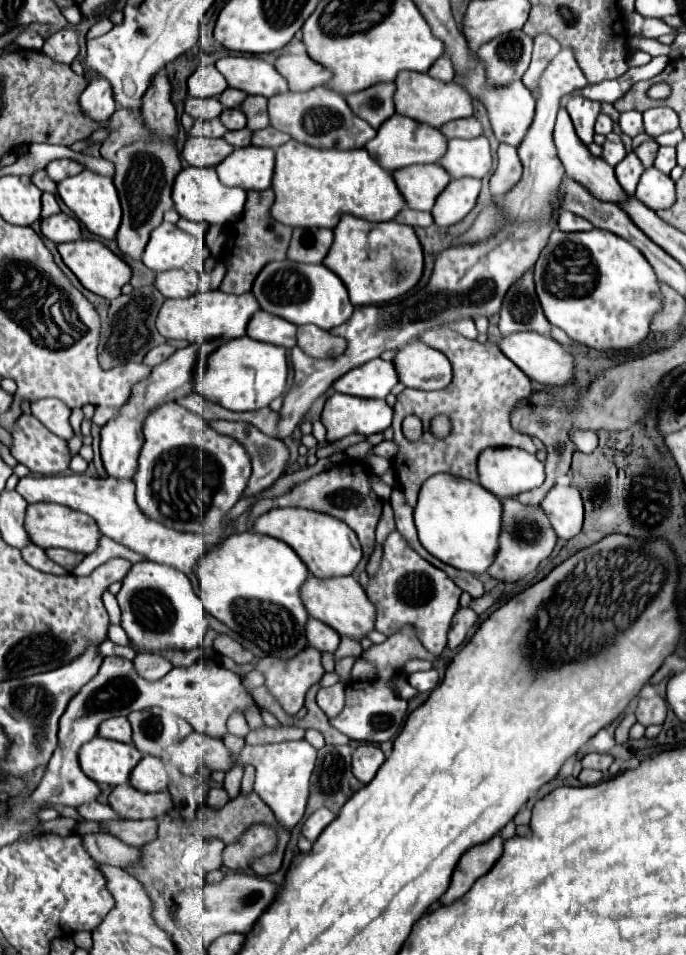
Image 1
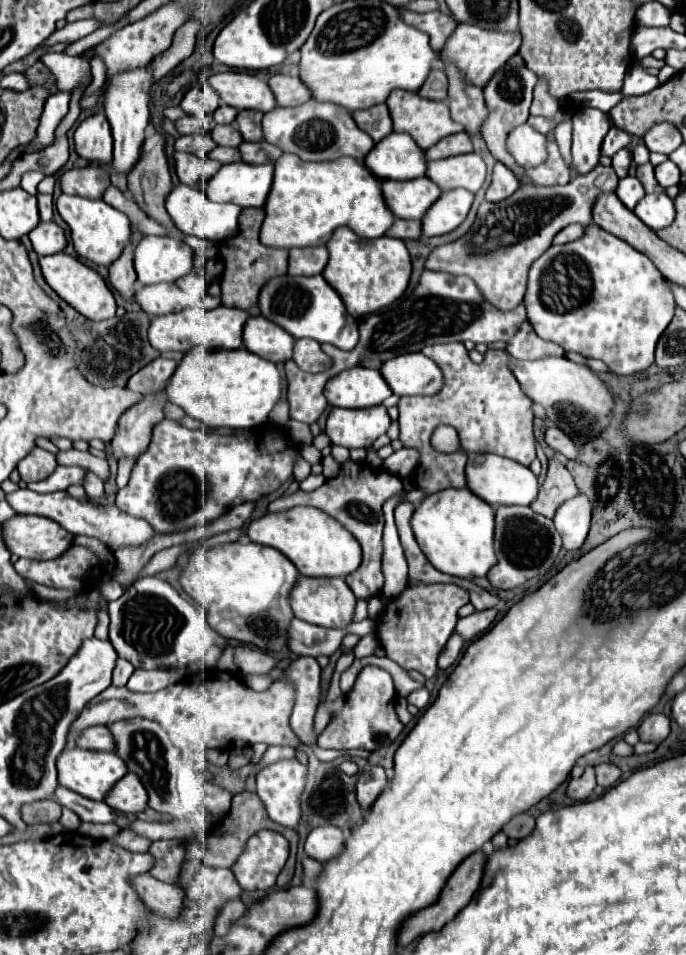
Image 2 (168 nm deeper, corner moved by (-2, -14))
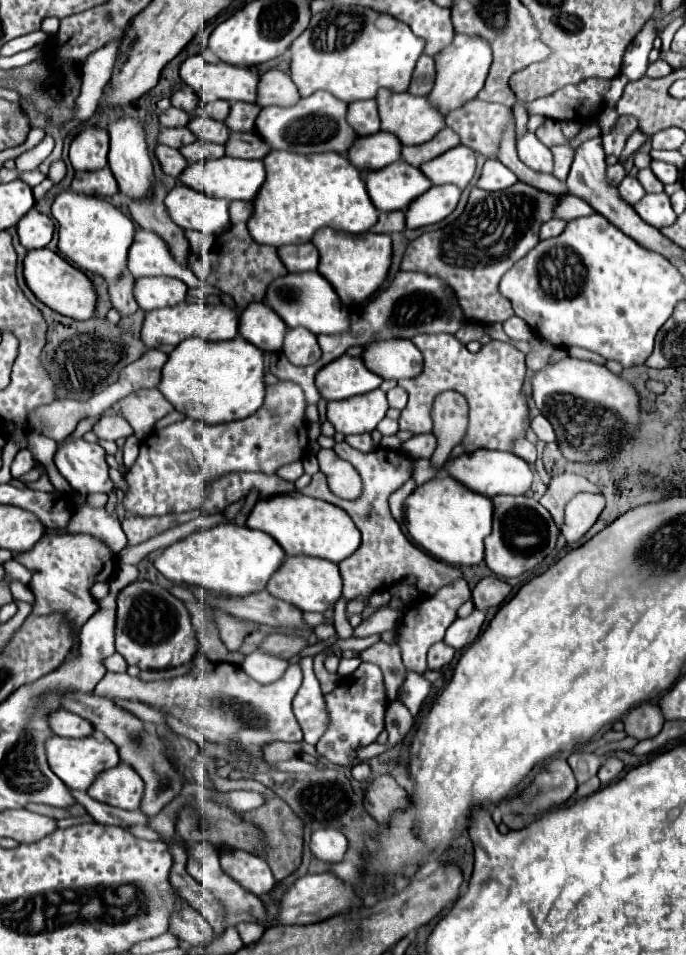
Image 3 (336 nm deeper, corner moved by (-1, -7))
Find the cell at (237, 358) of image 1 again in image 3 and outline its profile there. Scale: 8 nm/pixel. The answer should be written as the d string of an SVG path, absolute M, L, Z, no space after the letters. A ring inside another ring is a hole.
M236 335L232 341L218 341L210 343L198 337L190 337L182 341L166 361L166 367L162 369L162 379L158 383L160 393L174 405L176 411L184 413L186 417L218 425L228 421L238 421L250 417L264 401L264 357L258 347Z

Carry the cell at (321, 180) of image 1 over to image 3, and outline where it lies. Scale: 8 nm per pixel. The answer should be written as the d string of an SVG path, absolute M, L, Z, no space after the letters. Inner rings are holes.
M270 151L262 159L262 163L266 167L266 181L252 201L254 215L250 215L248 219L248 231L256 239L256 243L274 247L290 243L306 243L320 227L334 227L336 231L346 231L346 233L364 233L376 223L378 211L366 193L362 173L344 155L340 153L298 155L288 151Z

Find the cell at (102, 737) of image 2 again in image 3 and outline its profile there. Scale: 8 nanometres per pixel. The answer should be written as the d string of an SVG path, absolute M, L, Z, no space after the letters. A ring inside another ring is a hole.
M64 709L54 711L54 715L48 719L48 723L50 723L52 733L60 735L60 737L88 737L94 733L94 727L86 719L74 715L70 711L64 711Z

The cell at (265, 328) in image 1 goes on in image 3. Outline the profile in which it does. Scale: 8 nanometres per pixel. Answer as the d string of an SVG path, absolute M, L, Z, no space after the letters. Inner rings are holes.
M250 303L238 325L238 333L262 351L280 351L286 329L286 323L266 303Z

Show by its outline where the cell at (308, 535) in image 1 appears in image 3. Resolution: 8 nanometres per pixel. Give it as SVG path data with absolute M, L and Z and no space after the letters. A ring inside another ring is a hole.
M298 491L260 499L250 511L246 525L250 529L260 529L272 535L286 551L286 555L312 555L328 559L332 563L340 563L360 547L360 531L344 509L328 501L306 497Z

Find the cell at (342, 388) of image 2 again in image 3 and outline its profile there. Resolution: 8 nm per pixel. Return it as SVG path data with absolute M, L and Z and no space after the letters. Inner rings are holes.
M342 355L334 363L322 367L316 375L316 387L326 401L348 399L378 389L382 377L368 371L360 357Z

